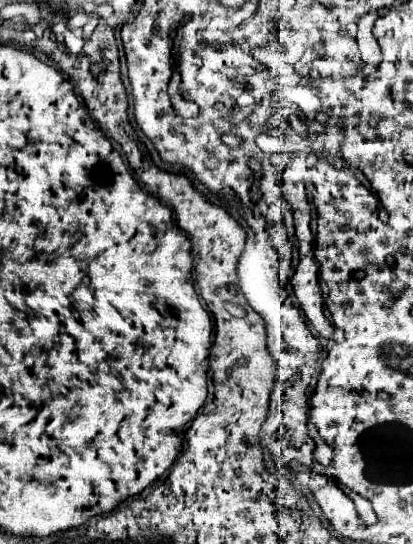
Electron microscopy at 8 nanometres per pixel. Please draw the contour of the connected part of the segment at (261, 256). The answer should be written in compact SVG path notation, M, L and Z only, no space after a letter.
M255 231L255 245L247 245L241 259L239 259L239 289L249 301L249 305L265 319L267 329L275 327L285 327L285 317L283 311L287 307L285 303L285 289L281 283L281 271L279 271L279 253L277 249L267 241L257 243L257 231Z

